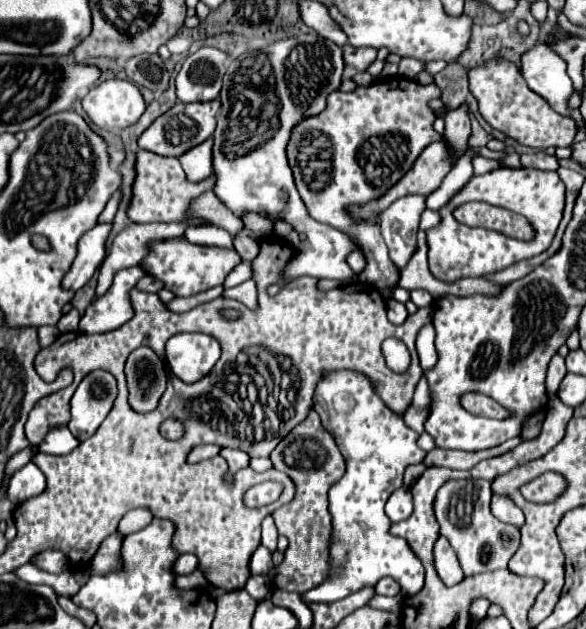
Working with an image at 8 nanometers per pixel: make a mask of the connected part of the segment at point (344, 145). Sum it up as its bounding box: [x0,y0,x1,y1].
[287,77,441,291]

